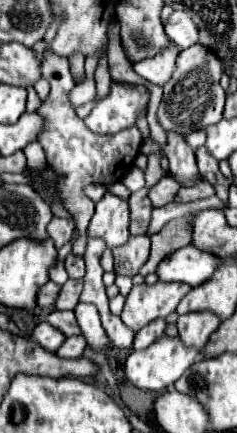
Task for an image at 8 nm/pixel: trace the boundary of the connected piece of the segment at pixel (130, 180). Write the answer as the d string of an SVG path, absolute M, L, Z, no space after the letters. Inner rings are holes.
M133 166L124 177L122 183L128 187L128 191L138 191L145 186L145 175L138 167Z

